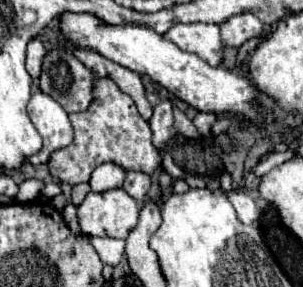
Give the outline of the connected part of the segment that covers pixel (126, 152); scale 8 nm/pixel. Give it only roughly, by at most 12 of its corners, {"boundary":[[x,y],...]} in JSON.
{"boundary":[[109,77],[71,113],[73,143],[49,173],[89,181],[105,161],[147,175],[161,165],[149,123]]}

